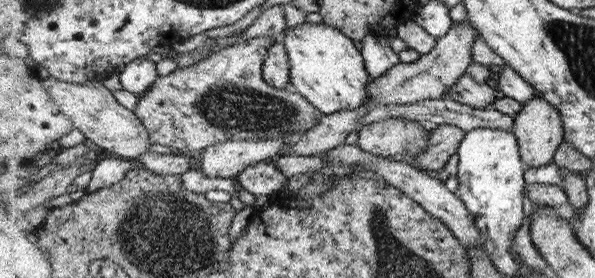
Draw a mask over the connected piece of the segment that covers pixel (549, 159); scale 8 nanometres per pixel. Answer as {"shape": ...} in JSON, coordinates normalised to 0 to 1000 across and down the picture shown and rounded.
{"shape":[[[904,335],[896,345],[892,363],[882,367],[874,403],[864,421],[861,475],[871,496],[872,550],[879,590],[887,590],[889,604],[904,604],[928,586],[939,525],[946,518],[951,493],[946,421],[939,396]]]}

